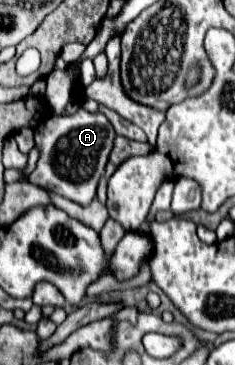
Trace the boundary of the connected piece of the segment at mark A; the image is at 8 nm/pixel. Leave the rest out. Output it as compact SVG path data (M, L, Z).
M79 108L75 114L49 116L35 128L35 144L41 150L41 158L37 168L29 174L29 182L51 188L81 206L89 206L97 196L97 184L105 172L115 136L111 122L101 112Z

